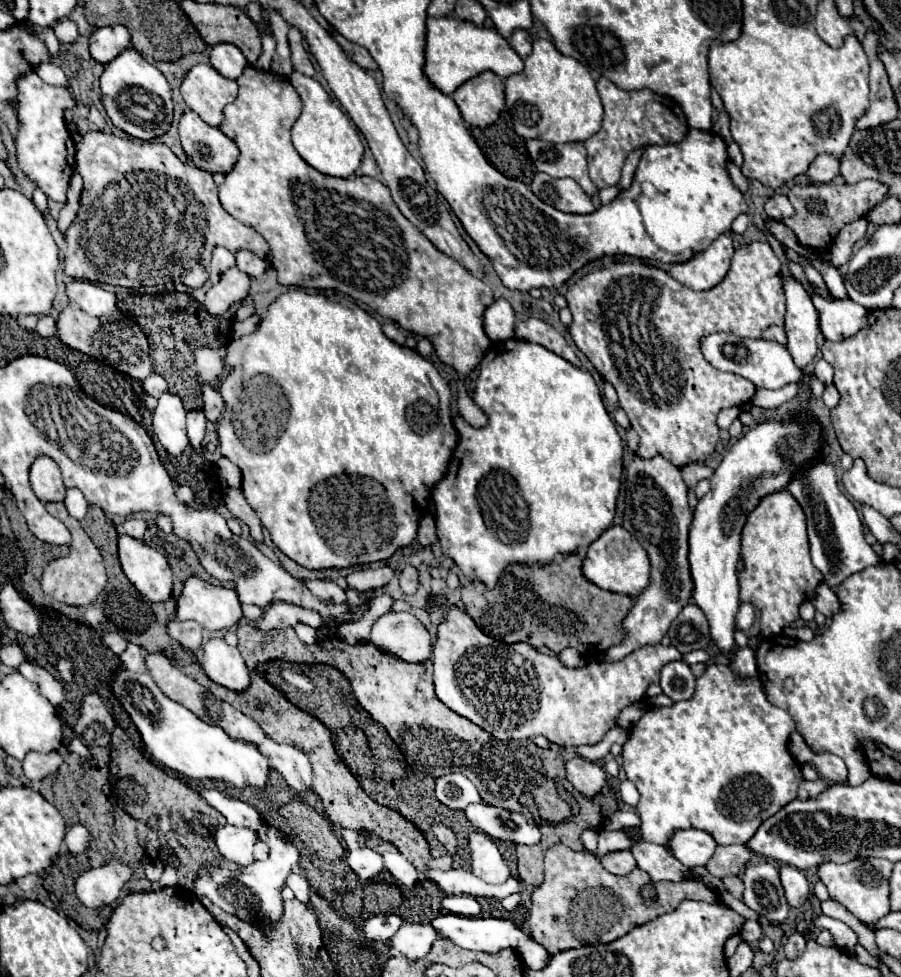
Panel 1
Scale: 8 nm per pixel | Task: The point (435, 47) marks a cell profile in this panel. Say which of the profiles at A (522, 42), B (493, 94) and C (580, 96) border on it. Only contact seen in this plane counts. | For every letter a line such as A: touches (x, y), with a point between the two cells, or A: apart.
A: touches (514, 49)
B: touches (477, 75)
C: touches (517, 73)

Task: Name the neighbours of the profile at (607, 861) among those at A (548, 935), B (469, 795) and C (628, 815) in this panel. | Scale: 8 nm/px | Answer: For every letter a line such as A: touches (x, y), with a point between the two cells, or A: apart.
A: touches (613, 873)
B: apart
C: apart

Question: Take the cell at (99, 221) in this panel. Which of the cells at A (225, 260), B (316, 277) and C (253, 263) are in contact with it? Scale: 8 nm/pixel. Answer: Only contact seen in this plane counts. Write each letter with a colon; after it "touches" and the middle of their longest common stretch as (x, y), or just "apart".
A: touches (211, 256)
B: touches (241, 221)
C: touches (251, 251)

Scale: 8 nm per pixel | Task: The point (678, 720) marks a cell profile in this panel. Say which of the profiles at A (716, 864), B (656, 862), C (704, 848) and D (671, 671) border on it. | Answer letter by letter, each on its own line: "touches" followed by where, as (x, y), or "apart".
A: touches (731, 844)
B: touches (647, 839)
C: touches (694, 828)
D: touches (692, 693)

